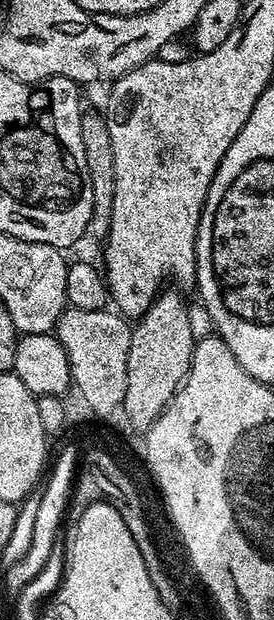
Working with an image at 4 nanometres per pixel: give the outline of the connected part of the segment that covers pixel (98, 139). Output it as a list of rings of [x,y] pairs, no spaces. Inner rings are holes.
[[[86,111],[81,120],[81,140],[85,147],[86,165],[89,168],[90,185],[93,187],[93,214],[75,243],[66,249],[70,263],[77,261],[100,269],[106,263],[106,245],[109,227],[112,226],[113,199],[116,194],[116,170],[113,161],[113,144],[108,124],[102,113]]]

